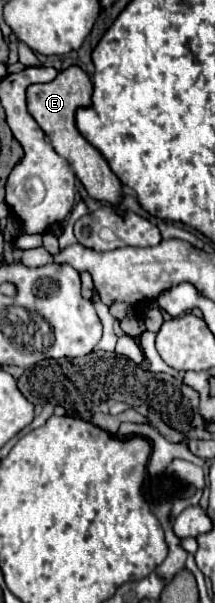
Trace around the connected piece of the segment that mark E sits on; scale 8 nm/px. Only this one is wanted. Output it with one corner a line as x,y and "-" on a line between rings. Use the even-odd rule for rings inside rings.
71,65
63,71
59,71
57,77
49,83
29,85
27,87
27,109
33,115
33,119
39,123
39,127
45,131
45,135
51,139
55,151
69,161
71,169
75,171
79,181
85,185
89,195
93,195
95,199
105,199
109,203
117,203
117,199
121,195
119,179
113,175
113,171
109,169
103,155
75,127
75,109
91,105
91,93
93,93
93,85
89,81
89,75
81,67

